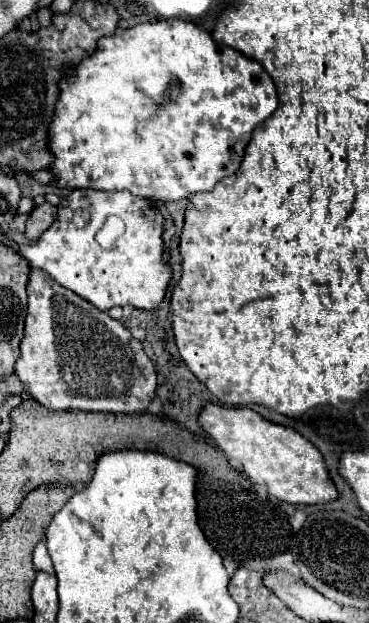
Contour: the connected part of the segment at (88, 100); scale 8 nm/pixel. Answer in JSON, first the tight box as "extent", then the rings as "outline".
{"extent":[53,19,277,201],"outline":[[[157,19],[149,23],[139,23],[131,29],[117,31],[115,35],[101,37],[97,51],[91,55],[91,59],[85,59],[81,67],[77,67],[77,79],[61,91],[61,103],[57,103],[57,119],[53,119],[53,153],[57,155],[53,163],[53,173],[55,173],[55,183],[57,187],[67,187],[67,189],[97,189],[97,191],[123,191],[127,189],[133,195],[151,199],[151,201],[179,201],[187,199],[193,193],[199,191],[211,191],[223,177],[229,177],[237,171],[245,147],[251,139],[253,129],[269,119],[269,115],[277,109],[277,87],[273,79],[267,75],[267,71],[251,57],[241,55],[239,51],[227,47],[225,43],[219,43],[213,39],[209,31],[203,27],[183,21],[183,19]]]}

